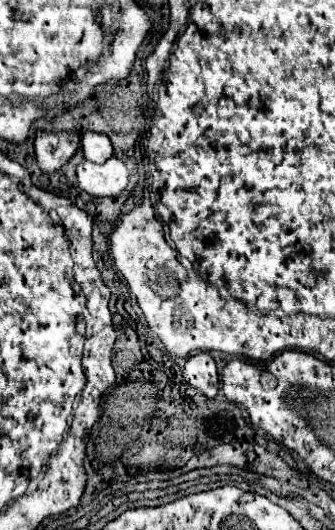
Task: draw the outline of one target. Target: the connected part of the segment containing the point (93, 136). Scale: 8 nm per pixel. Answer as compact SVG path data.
M84 132L82 134L82 152L84 152L86 160L102 164L112 156L112 142L106 134Z

